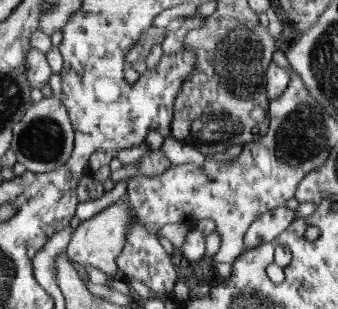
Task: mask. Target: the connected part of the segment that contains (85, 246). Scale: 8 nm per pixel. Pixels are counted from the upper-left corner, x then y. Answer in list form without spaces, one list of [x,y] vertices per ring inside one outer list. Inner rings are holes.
[[[127,196],[113,201],[95,216],[80,222],[65,250],[66,256],[72,262],[83,266],[83,268],[85,268],[85,265],[91,265],[103,271],[108,276],[109,281],[112,282],[119,274],[119,268],[117,268],[115,260],[126,244],[128,228],[134,220],[132,209],[133,206],[131,206],[129,196]]]

